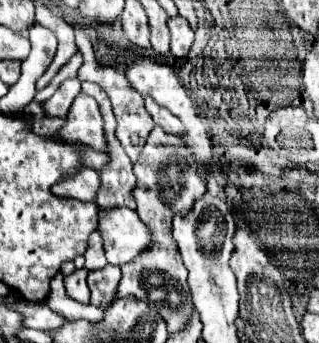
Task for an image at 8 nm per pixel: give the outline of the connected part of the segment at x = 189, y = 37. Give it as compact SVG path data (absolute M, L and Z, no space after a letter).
M181 16L169 20L169 30L171 30L171 54L175 58L185 58L193 44L193 30Z

